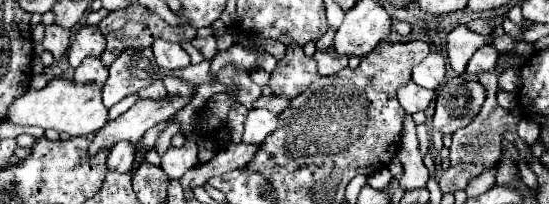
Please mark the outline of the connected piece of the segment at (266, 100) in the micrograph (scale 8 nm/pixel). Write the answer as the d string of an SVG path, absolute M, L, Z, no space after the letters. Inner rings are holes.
M261 96L257 102L255 102L255 108L267 108L275 114L279 114L281 110L285 110L289 106L289 98L285 96Z

